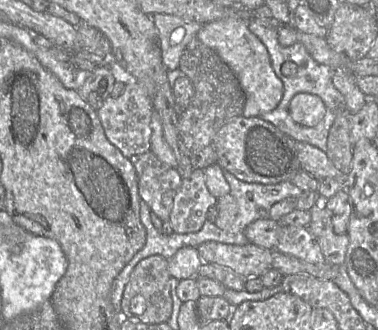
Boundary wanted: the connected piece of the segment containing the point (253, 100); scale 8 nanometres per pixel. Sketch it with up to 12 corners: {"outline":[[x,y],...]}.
{"outline":[[246,20],[205,23],[215,50],[246,93],[243,116],[277,107],[283,82]]}

